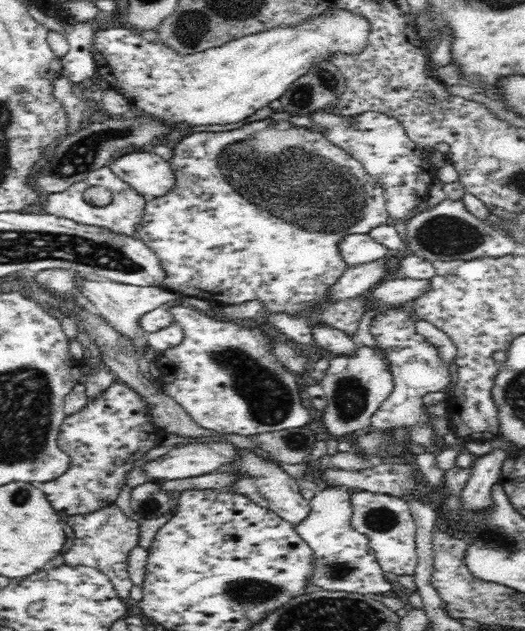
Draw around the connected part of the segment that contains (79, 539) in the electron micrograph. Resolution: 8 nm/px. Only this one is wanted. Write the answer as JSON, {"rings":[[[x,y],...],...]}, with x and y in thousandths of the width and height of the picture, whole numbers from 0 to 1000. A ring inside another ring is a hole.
{"rings":[[[211,799],[168,813],[131,816],[126,819],[126,832],[141,842],[141,853],[139,862],[120,880],[122,889],[187,900],[211,918],[225,943],[236,951],[244,949],[253,924],[242,905],[242,880],[263,864],[263,827],[242,818],[227,802]]]}

